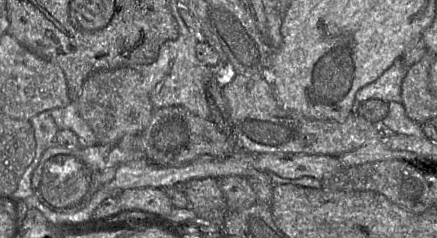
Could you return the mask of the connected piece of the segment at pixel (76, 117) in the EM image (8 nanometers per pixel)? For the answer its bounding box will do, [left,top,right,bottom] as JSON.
[49,101,98,147]

